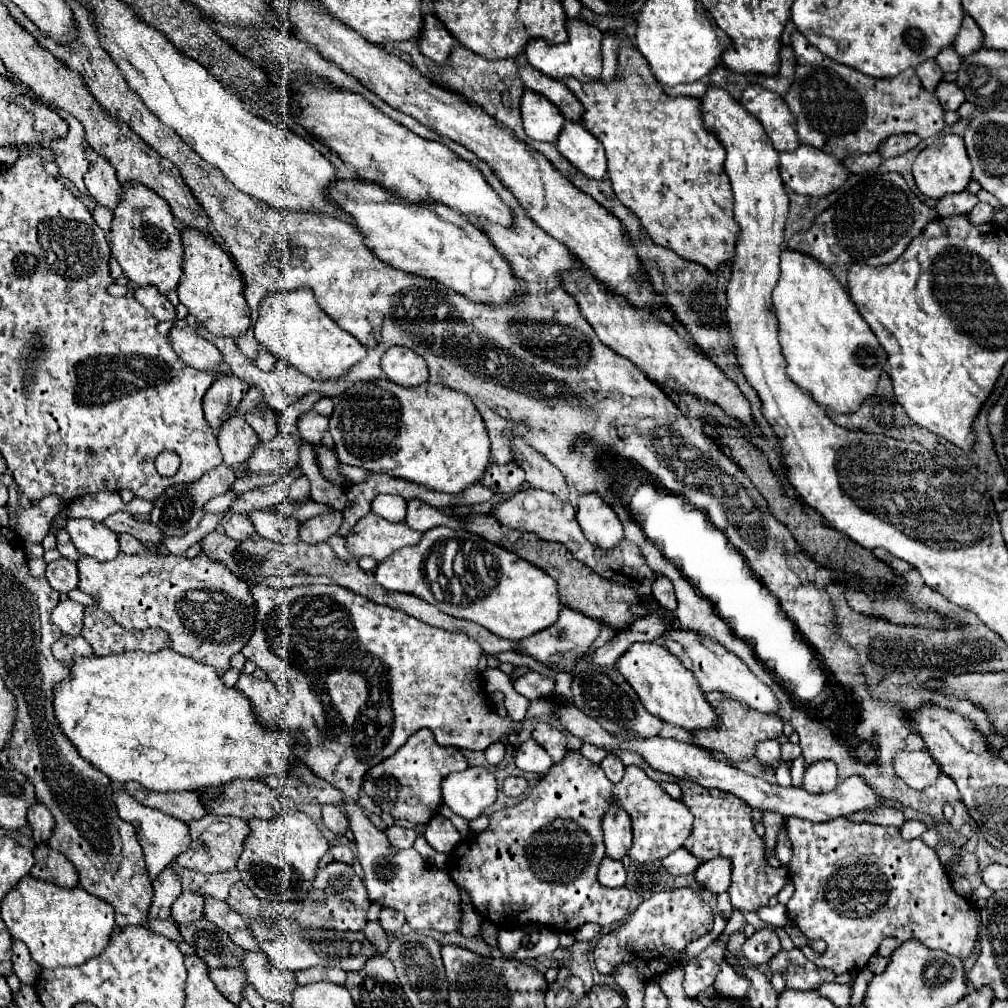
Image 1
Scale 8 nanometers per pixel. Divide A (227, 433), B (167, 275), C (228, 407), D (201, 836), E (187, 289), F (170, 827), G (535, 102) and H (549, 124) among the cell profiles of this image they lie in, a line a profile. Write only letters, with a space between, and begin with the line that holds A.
A
B
C
D
E
F
G H

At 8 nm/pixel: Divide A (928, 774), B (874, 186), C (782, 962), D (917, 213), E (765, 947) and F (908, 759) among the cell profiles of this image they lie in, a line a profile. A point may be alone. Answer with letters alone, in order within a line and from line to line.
A F
B D
C
E

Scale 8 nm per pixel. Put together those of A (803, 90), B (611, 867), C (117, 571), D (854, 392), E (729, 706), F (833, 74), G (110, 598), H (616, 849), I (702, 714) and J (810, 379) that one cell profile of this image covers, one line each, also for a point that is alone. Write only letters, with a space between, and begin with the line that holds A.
A F
B
C G
D J
E
H
I

